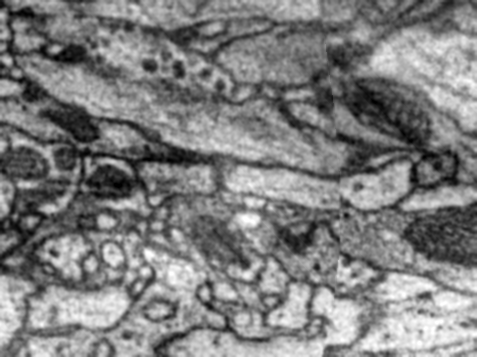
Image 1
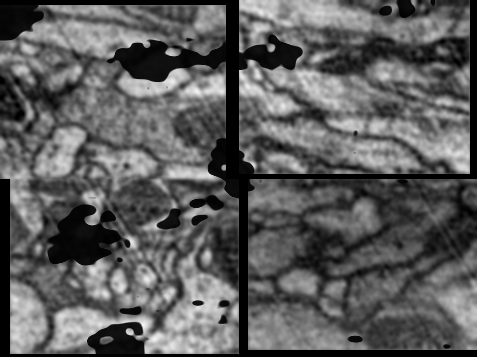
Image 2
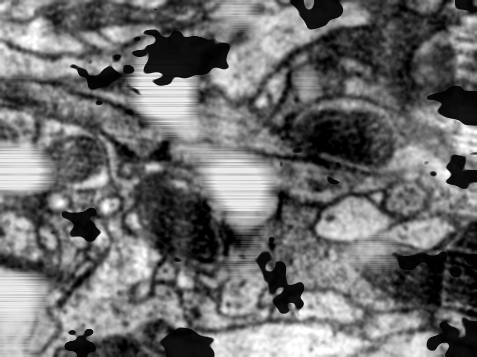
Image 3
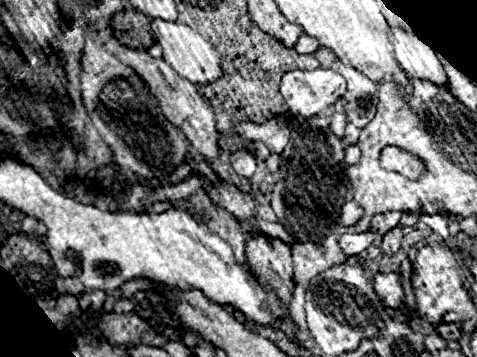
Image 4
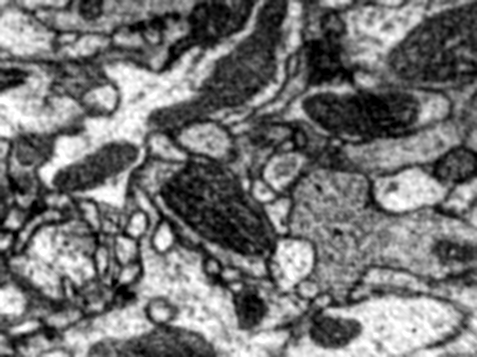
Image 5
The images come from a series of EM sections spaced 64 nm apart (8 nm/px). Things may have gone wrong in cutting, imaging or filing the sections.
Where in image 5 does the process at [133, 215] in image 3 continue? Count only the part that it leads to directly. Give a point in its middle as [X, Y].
[165, 239]

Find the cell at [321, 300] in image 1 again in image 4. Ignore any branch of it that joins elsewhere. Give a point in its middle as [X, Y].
[262, 8]

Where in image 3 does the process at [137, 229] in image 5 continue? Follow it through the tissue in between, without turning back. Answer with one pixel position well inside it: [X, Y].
[107, 208]

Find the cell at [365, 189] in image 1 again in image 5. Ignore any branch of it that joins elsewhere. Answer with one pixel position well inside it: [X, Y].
[410, 190]

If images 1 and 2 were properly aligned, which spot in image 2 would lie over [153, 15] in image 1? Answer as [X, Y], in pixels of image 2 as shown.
[404, 31]

